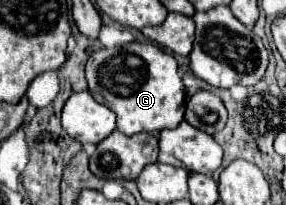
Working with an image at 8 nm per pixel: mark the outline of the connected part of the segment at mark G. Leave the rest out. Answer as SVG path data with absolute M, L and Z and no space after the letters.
M128 43L124 47L100 49L94 51L86 63L86 81L92 97L98 103L110 107L118 117L118 131L126 135L136 133L158 133L162 129L176 129L184 119L184 105L186 105L186 91L182 79L178 75L176 59L164 53L160 47L150 43Z

